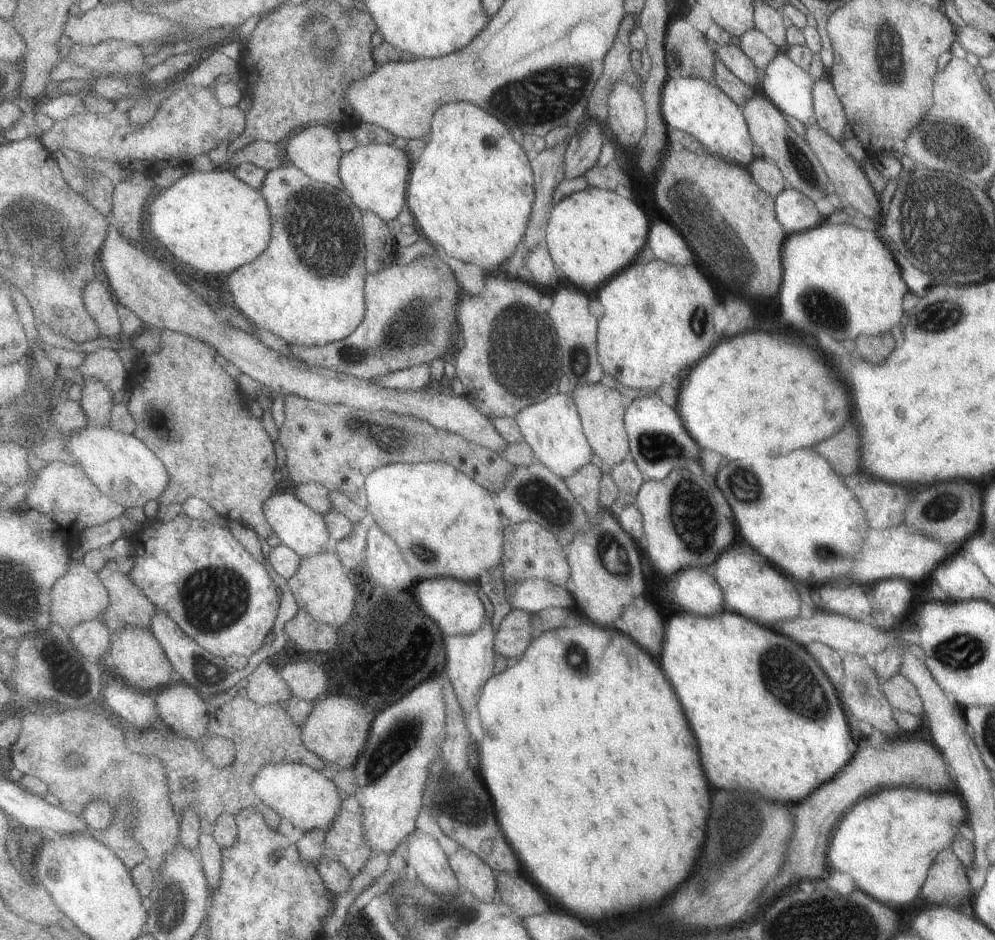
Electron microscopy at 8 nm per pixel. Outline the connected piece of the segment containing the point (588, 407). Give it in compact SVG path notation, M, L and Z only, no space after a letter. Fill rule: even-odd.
M585 384L571 392L579 404L587 438L591 446L595 448L595 454L603 460L603 464L609 464L613 468L615 464L621 464L623 460L631 458L631 436L627 430L627 404L629 402L621 396L621 392L615 388L607 388L603 384Z

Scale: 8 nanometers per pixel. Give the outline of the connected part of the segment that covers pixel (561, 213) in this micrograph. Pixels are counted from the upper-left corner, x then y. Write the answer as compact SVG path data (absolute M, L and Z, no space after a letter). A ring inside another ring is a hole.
M587 188L555 204L545 246L551 250L559 274L591 294L623 270L631 268L649 236L649 216L629 198L627 192Z

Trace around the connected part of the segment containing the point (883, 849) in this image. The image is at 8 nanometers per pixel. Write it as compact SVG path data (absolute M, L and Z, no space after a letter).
M885 788L859 800L839 822L827 846L827 868L849 874L857 890L869 894L881 904L907 904L913 902L927 880L927 872L939 852L947 852L957 836L957 824L967 824L969 810L957 792L929 792L919 788Z

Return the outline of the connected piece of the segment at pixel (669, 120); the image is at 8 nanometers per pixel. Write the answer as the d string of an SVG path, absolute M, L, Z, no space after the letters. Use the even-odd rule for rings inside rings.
M677 78L665 82L661 90L661 116L669 130L679 130L701 142L711 156L721 156L721 160L731 160L747 168L755 156L751 152L753 140L747 130L741 108L723 94L713 82L701 78Z

